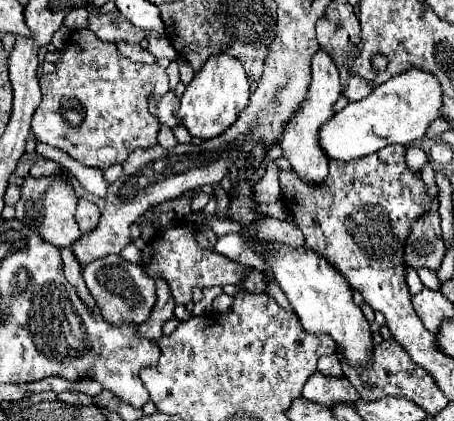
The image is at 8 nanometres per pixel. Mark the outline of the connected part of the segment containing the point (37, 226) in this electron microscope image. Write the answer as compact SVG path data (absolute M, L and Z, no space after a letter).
M40 177L40 179L24 179L20 201L16 203L16 219L36 231L44 241L56 245L56 247L70 247L76 239L80 239L80 229L74 219L78 197L74 195L72 185L68 179L52 179L52 177Z

